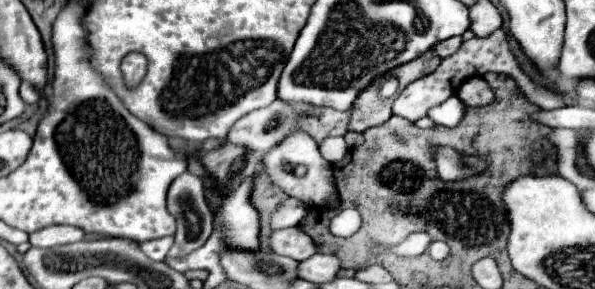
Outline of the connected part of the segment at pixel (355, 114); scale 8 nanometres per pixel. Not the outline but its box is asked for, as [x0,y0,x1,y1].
[348,86,394,132]

